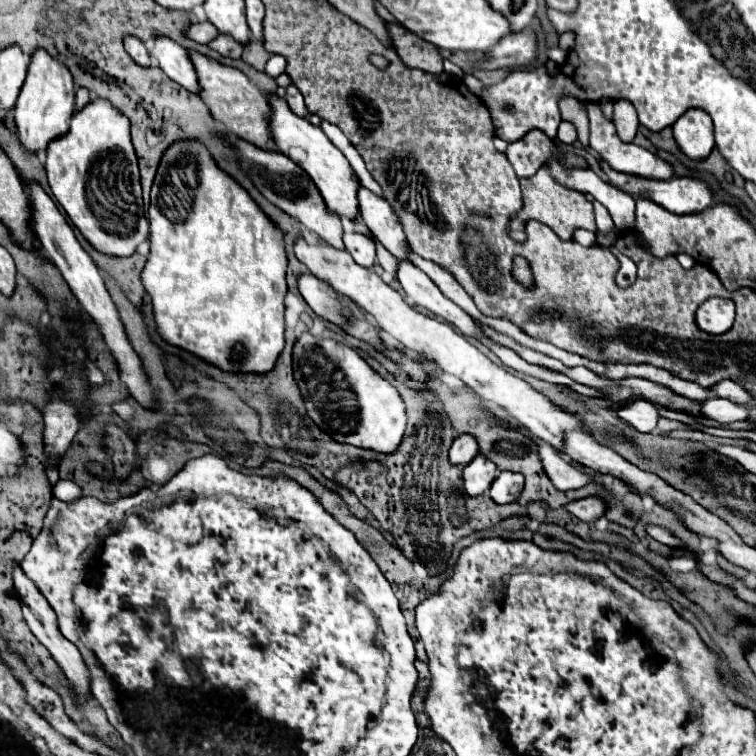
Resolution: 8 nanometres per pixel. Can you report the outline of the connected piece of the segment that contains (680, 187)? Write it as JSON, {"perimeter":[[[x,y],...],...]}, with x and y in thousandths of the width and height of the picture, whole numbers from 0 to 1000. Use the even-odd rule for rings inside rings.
{"perimeter":[[[794,213],[796,218],[796,226],[804,231],[804,242],[831,258],[836,258],[839,263],[849,261],[849,263],[857,263],[873,274],[878,274],[881,279],[886,282],[894,282],[894,284],[913,284],[913,282],[926,282],[931,279],[934,274],[939,274],[942,269],[942,253],[934,242],[923,239],[923,237],[910,237],[910,234],[892,234],[892,237],[884,237],[884,239],[865,239],[865,237],[836,237],[836,231],[815,231],[815,226],[807,226],[807,221]]]}

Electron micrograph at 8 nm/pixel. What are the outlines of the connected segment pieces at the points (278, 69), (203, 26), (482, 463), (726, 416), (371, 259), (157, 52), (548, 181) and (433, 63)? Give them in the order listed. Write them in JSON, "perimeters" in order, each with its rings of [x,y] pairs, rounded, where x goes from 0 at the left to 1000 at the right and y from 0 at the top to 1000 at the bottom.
{"perimeters":[[[[360,73],[360,75],[357,75],[357,81],[352,83],[349,97],[352,97],[352,99],[357,99],[357,102],[368,102],[368,99],[373,99],[373,97],[376,97],[376,91],[378,91],[378,78],[376,78],[376,75],[370,75],[370,73]]],[[[275,28],[251,33],[251,36],[246,38],[246,49],[254,52],[254,54],[259,54],[259,57],[278,57],[286,46],[288,46],[286,36],[280,36],[280,30],[275,30]]],[[[630,602],[630,607],[619,612],[619,618],[614,618],[614,626],[611,626],[616,655],[622,657],[640,655],[651,642],[653,628],[656,628],[656,618],[651,618],[646,607],[635,607],[635,602]]],[[[952,525],[934,528],[929,533],[929,544],[937,554],[942,554],[952,562],[963,562],[963,560],[971,560],[971,557],[987,557],[989,554],[989,538],[974,536],[963,528],[952,528]]],[[[458,306],[455,308],[455,324],[460,329],[460,335],[468,340],[468,345],[484,356],[495,353],[497,348],[497,324],[492,316],[487,316],[484,311],[468,308],[468,306]]],[[[206,49],[198,73],[209,81],[209,89],[235,112],[241,112],[246,120],[265,126],[267,115],[262,110],[262,99],[259,91],[249,75],[249,67],[243,62],[238,62],[235,57],[225,54],[225,52],[214,52]]],[[[720,218],[709,234],[704,237],[688,237],[688,247],[690,247],[690,261],[693,261],[693,274],[677,287],[677,292],[672,295],[672,313],[683,321],[693,321],[693,295],[698,295],[701,290],[709,290],[720,298],[725,298],[728,303],[733,303],[733,308],[746,319],[754,316],[757,308],[762,303],[778,303],[788,308],[788,295],[786,295],[786,279],[783,279],[783,269],[770,258],[762,255],[757,250],[738,245],[730,234],[725,221]]],[[[511,30],[511,38],[516,44],[519,60],[532,78],[532,83],[542,91],[558,91],[563,97],[585,97],[585,75],[577,62],[569,57],[561,57],[558,52],[550,52],[542,41],[537,41],[526,30]]]]}

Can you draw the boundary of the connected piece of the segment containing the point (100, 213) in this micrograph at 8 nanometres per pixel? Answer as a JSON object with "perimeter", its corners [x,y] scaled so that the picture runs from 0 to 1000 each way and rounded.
{"perimeter":[[[127,131],[95,152],[90,179],[63,192],[61,229],[74,266],[127,332],[148,340],[169,340],[196,316],[196,290],[188,271],[172,163],[143,134]]]}

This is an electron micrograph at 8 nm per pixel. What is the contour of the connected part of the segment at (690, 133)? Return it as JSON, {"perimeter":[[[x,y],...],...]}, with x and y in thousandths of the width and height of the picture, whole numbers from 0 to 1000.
{"perimeter":[[[926,144],[907,147],[892,165],[892,184],[899,200],[915,213],[931,213],[944,197],[944,176],[942,160]]]}

